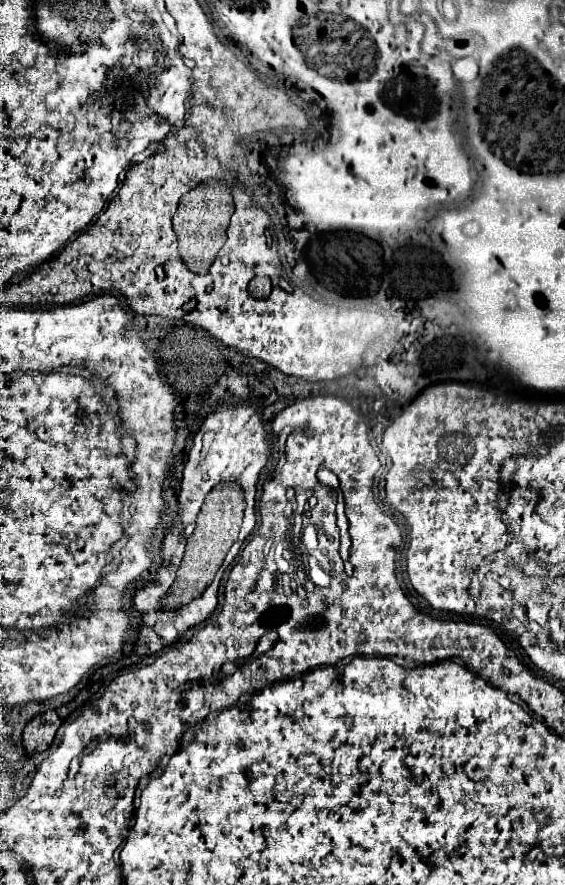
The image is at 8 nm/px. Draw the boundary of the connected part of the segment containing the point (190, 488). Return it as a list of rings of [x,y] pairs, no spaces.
[[[249,399],[239,401],[233,407],[219,407],[213,415],[207,417],[203,427],[193,439],[193,447],[189,453],[189,461],[183,469],[183,479],[181,479],[181,489],[177,503],[181,505],[203,505],[203,499],[207,493],[215,487],[219,487],[223,481],[233,481],[243,489],[247,507],[245,507],[245,517],[239,533],[239,541],[231,547],[225,567],[231,565],[231,561],[237,557],[241,543],[245,537],[251,533],[255,527],[255,485],[259,479],[261,469],[265,467],[269,457],[269,445],[265,439],[265,429],[259,419],[259,411],[251,405]]]

